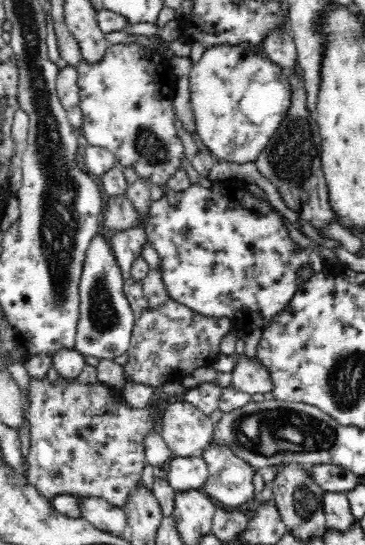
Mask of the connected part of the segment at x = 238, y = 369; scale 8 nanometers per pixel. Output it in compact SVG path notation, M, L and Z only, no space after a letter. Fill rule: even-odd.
M237 354L237 362L230 373L232 384L237 387L237 391L249 395L266 393L268 396L272 392L271 375L256 356Z

